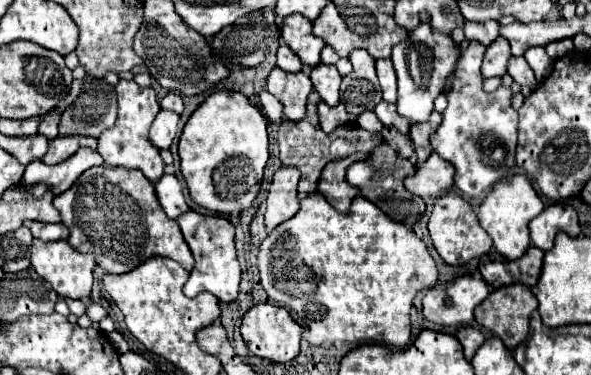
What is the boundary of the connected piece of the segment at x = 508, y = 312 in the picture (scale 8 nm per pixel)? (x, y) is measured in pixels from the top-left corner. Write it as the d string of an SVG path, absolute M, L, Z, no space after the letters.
M515 283L515 285L507 285L507 287L499 287L495 291L489 293L489 297L477 305L477 311L475 311L475 321L493 331L503 343L507 349L515 349L519 343L523 343L529 335L529 315L537 309L537 299L535 295L529 291L529 287L521 285L521 283Z

